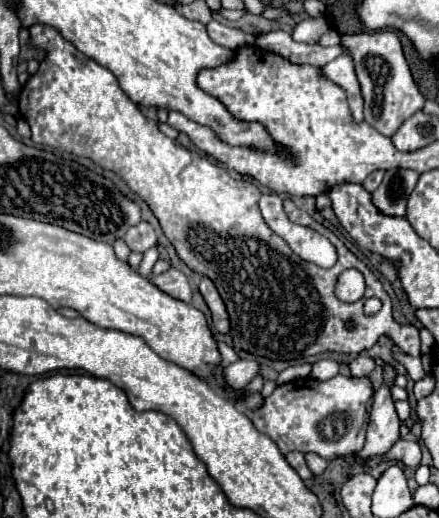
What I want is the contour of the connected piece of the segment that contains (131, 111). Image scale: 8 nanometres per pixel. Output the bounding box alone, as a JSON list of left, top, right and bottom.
[19,24,421,360]

